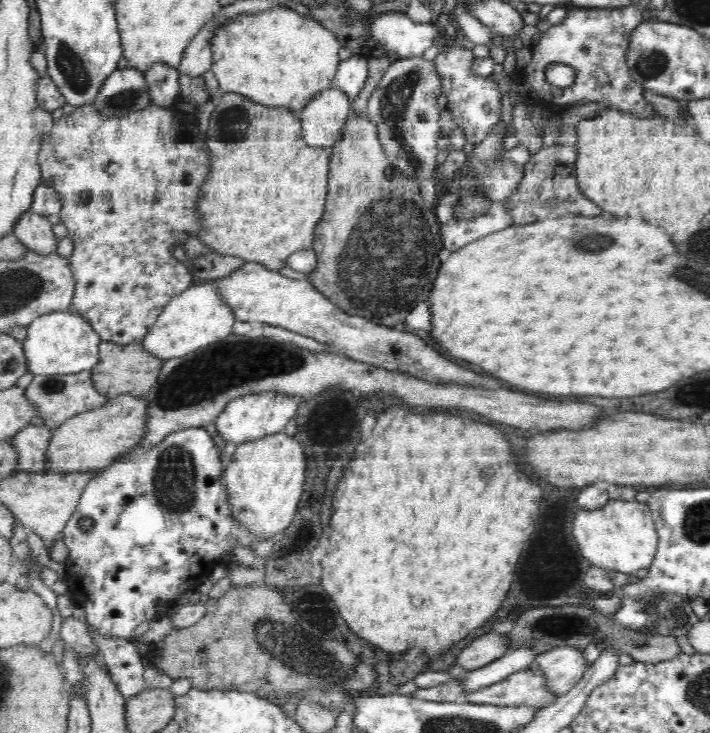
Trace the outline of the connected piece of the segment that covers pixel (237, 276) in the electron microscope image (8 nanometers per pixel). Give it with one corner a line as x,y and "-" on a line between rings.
246,261
244,266
232,276
213,279
218,283
224,301
233,308
238,321
261,322
272,326
287,328
327,344
330,352
346,354
352,360
374,364
379,369
406,373
407,376
428,381
431,384
476,384
486,386
486,378
458,364
446,360
434,348
424,344
416,334
396,332
390,326
373,322
367,316
350,314
336,303
330,302
309,279
286,278
276,270
270,270
258,262

